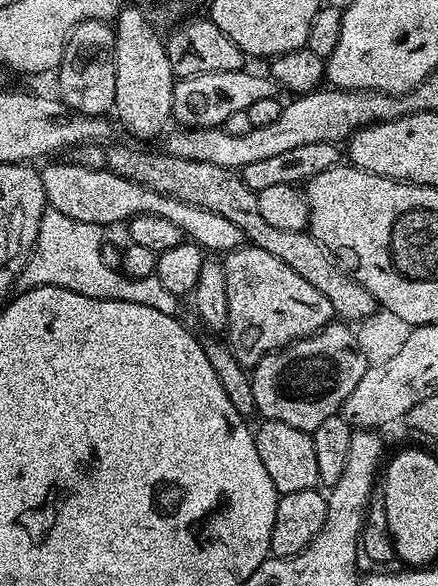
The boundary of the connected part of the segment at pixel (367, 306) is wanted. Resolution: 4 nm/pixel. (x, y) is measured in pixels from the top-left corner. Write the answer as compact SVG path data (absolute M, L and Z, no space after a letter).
M99 143L97 145L80 145L76 149L77 164L89 169L107 169L124 179L132 179L144 187L169 197L180 199L184 203L192 203L196 207L204 207L204 211L216 211L223 219L229 219L240 227L243 238L258 249L268 251L268 255L276 255L280 263L288 263L292 271L300 275L320 291L332 303L335 318L346 323L359 323L365 317L372 316L376 310L376 302L368 291L356 279L352 279L339 267L338 262L308 231L283 231L280 227L272 227L272 223L264 220L260 211L258 194L244 183L241 172L220 167L216 163L204 163L196 159L180 159L172 157L164 151L144 153L140 149L132 149L128 145L115 143Z

